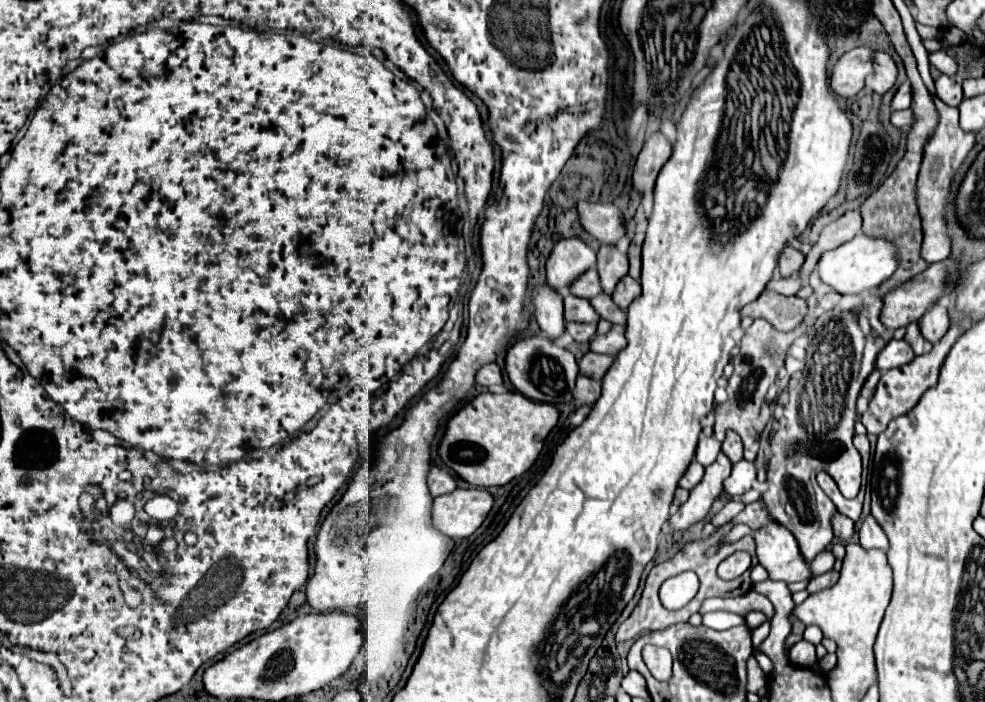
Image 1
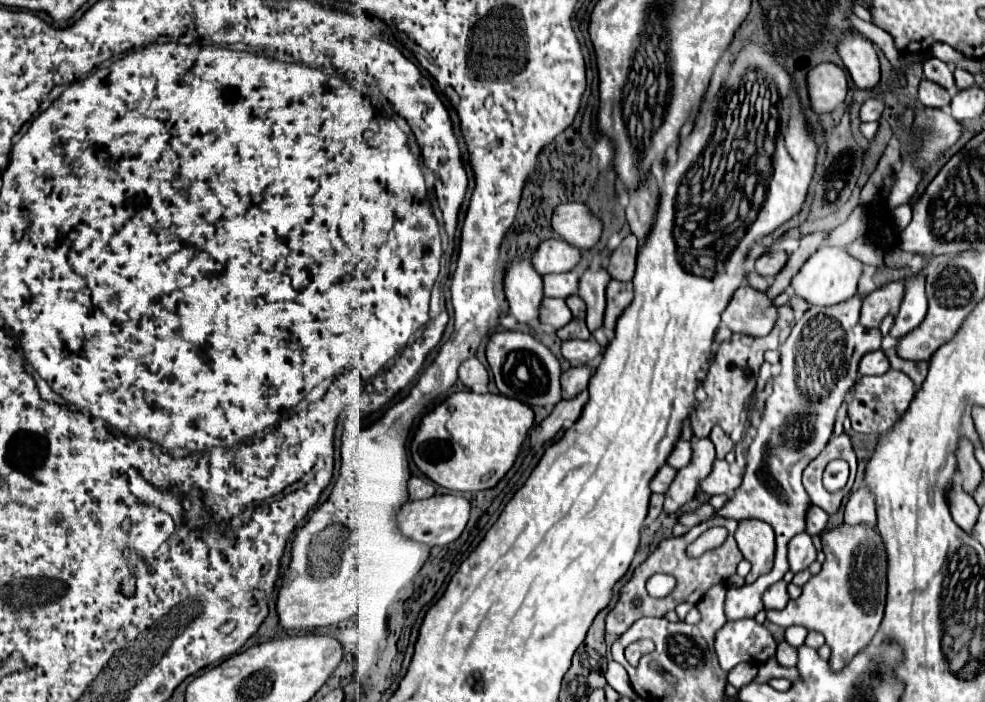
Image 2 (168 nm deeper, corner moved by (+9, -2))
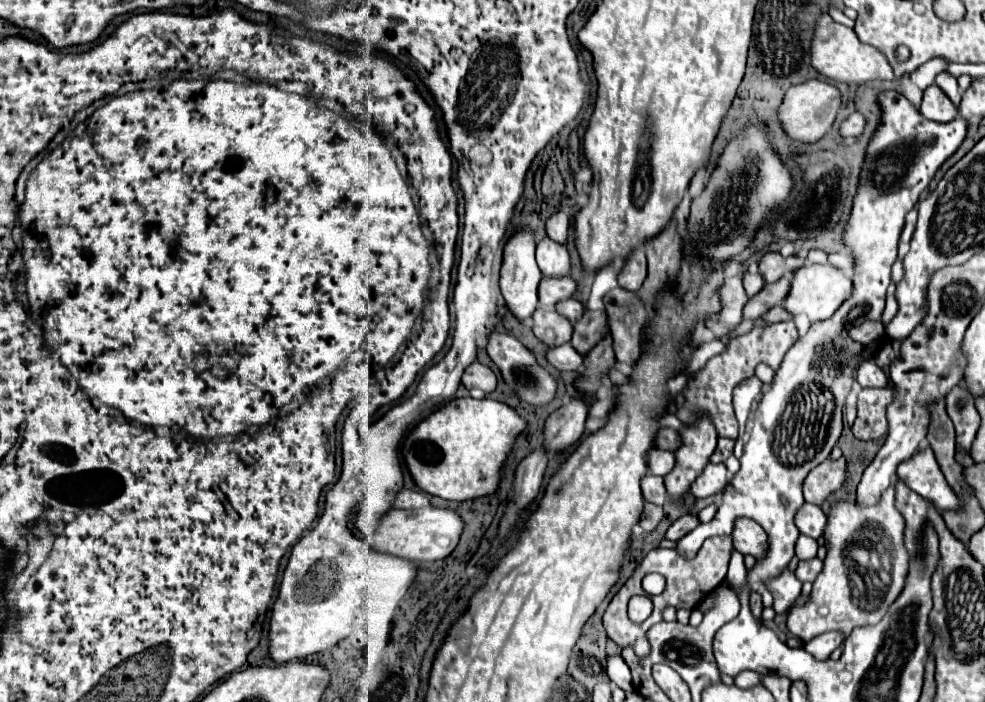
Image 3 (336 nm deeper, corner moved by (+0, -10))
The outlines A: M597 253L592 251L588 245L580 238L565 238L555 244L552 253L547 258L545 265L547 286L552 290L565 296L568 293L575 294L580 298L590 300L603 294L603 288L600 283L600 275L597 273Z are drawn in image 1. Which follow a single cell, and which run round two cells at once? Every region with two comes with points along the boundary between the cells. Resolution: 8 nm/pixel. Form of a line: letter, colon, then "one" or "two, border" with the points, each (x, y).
A: two, border (595, 266), (593, 265), (584, 271), (569, 286), (570, 292)

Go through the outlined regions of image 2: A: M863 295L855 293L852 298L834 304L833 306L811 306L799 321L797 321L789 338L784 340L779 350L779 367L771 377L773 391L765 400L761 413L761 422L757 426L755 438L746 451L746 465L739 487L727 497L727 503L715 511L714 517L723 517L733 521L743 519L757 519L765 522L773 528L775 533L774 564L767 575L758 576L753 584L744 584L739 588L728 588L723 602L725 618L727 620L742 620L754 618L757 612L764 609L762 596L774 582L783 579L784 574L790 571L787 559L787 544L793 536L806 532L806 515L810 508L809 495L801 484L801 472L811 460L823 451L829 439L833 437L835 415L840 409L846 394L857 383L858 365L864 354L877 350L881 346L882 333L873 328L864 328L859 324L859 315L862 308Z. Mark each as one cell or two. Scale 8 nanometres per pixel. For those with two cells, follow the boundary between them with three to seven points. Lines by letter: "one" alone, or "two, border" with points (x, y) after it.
A: one

